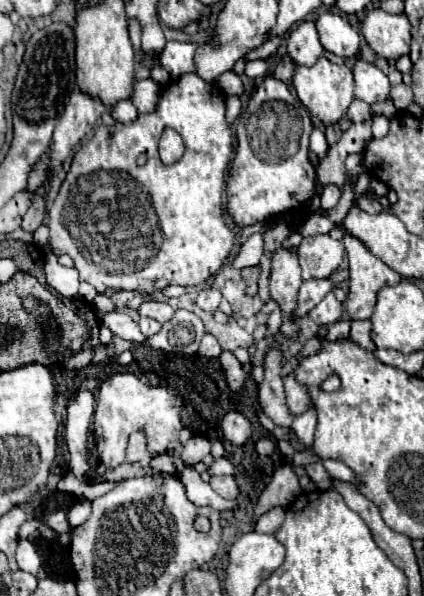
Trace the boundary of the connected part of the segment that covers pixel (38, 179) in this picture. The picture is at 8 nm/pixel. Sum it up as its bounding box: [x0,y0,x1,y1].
[28,155,48,191]

